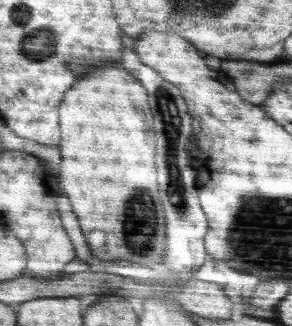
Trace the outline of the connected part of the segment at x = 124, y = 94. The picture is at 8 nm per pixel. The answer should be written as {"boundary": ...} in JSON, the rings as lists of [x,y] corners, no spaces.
{"boundary":[[[122,65],[119,68],[109,66],[87,74],[83,80],[79,80],[79,84],[75,84],[75,90],[71,88],[67,100],[63,100],[63,144],[59,144],[61,162],[57,180],[71,202],[73,214],[77,214],[85,238],[93,230],[101,230],[105,234],[107,246],[89,246],[97,260],[127,260],[139,266],[155,266],[163,260],[165,254],[165,216],[159,204],[157,172],[153,160],[153,116],[147,106],[145,88],[137,82],[137,78],[133,78],[135,76],[129,76]]]}

